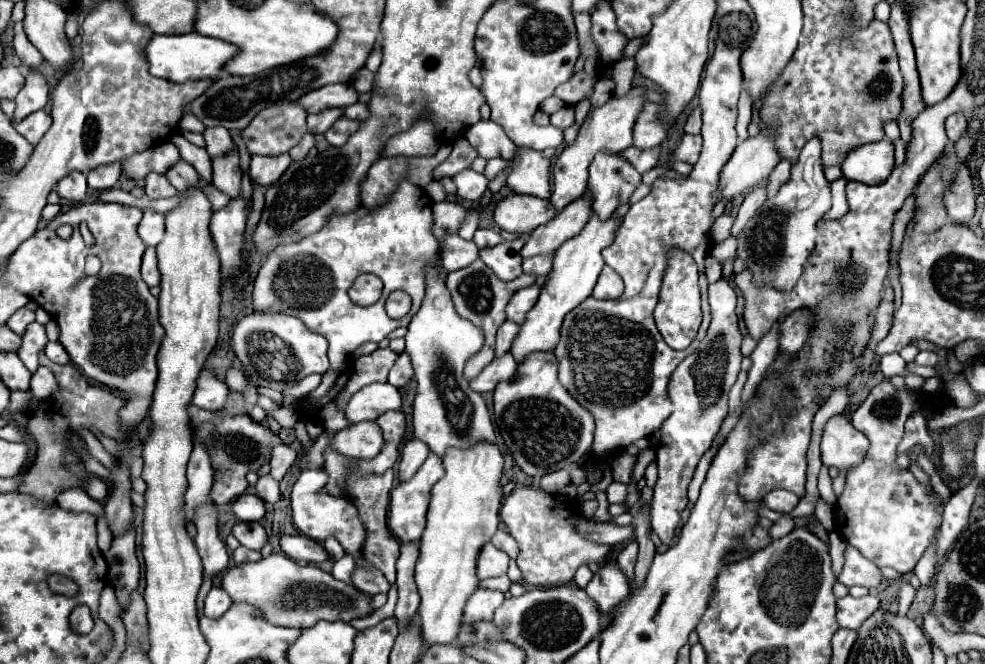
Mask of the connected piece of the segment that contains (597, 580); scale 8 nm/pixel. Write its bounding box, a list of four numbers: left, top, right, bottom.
[586,559,630,615]

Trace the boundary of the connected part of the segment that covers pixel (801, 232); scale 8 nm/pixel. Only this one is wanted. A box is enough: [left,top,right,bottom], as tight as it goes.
[738,139,830,289]

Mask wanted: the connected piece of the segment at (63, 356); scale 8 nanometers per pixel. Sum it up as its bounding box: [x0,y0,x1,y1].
[46,341,70,365]

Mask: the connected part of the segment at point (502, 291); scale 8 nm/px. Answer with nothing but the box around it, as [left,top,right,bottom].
[446,259,536,381]

